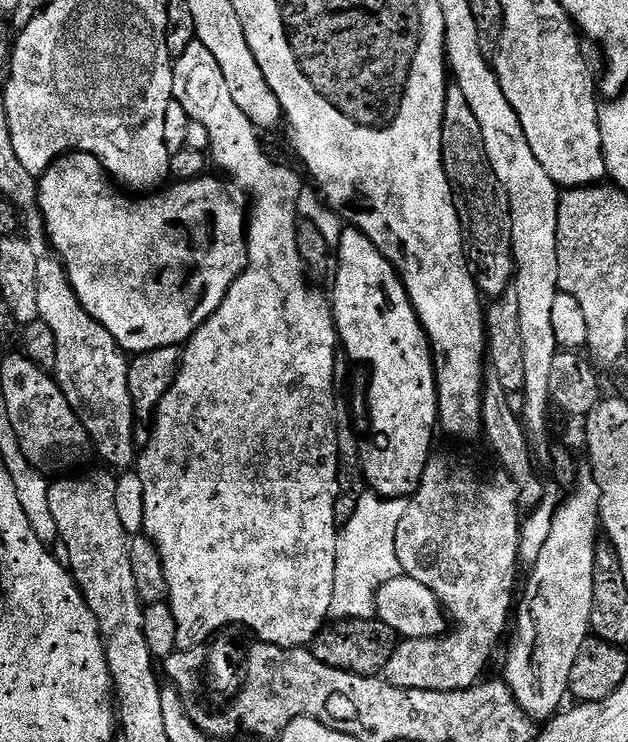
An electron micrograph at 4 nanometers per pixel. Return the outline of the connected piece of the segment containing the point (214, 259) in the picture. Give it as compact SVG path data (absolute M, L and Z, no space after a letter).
M69 152L47 168L38 180L38 208L44 211L48 222L48 236L52 239L55 255L68 272L68 280L72 284L80 305L118 342L118 346L128 354L139 354L158 350L159 348L174 348L183 345L200 329L214 314L234 286L236 280L248 265L248 230L246 227L246 212L240 209L240 204L228 193L229 185L223 179L215 180L212 174L199 176L196 180L181 180L169 183L165 192L144 194L141 200L131 200L119 187L114 186L107 172L89 152Z

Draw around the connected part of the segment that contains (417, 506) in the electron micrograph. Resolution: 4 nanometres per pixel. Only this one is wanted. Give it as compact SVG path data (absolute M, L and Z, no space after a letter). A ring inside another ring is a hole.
M436 454L424 468L420 489L408 500L408 509L402 522L398 522L396 531L401 573L414 578L414 582L422 582L422 586L430 586L454 627L447 634L433 640L404 640L397 643L394 654L390 662L386 662L382 673L383 679L389 684L410 690L435 692L460 692L463 688L471 688L485 675L484 667L487 666L496 643L500 639L503 641L509 631L510 613L518 592L516 568L520 564L522 505L516 484L508 473L495 471L479 472L460 460Z

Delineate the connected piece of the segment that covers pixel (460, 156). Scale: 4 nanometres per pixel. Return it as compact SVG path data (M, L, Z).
M455 86L449 87L446 94L442 158L460 223L464 226L466 255L476 277L476 285L487 297L505 296L513 287L516 274L516 259L512 253L510 198L502 182L498 182L494 166L490 166L486 138L482 138L482 126L478 126L478 118L474 118L474 110L470 110L470 102L466 102L462 90Z

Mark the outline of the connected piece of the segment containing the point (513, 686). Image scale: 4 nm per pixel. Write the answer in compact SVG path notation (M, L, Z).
M584 466L579 469L577 474L577 482L570 491L568 496L557 507L556 516L552 519L552 529L550 530L550 538L546 538L546 546L542 546L542 554L538 558L536 564L531 565L530 571L532 572L528 576L528 581L523 581L522 595L519 597L518 603L514 608L514 627L510 632L510 639L508 644L508 657L504 660L504 673L502 673L502 679L507 684L509 690L514 694L514 698L518 702L518 706L522 706L522 710L527 712L529 716L535 718L537 721L544 722L549 718L556 715L561 711L562 705L560 704L564 700L564 695L569 695L570 689L568 683L570 682L570 670L574 670L574 662L578 658L578 654L584 649L584 645L588 643L590 639L590 629L592 627L592 611L594 610L594 554L596 553L596 546L598 543L598 537L596 537L596 531L601 531L602 525L600 522L600 487L596 481L595 474L592 473L591 467Z

